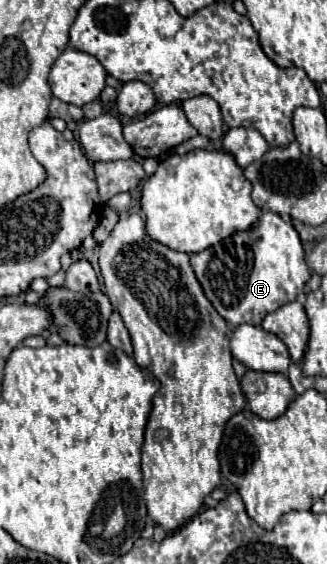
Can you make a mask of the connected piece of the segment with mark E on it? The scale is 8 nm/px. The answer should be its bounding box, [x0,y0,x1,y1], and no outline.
[191,211,311,327]

